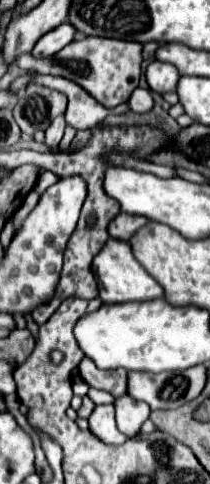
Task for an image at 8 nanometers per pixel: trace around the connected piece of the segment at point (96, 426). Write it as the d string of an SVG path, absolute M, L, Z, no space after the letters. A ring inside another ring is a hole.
M97 405L89 415L89 431L107 445L121 445L127 437L117 431L115 425L115 411L113 405Z

